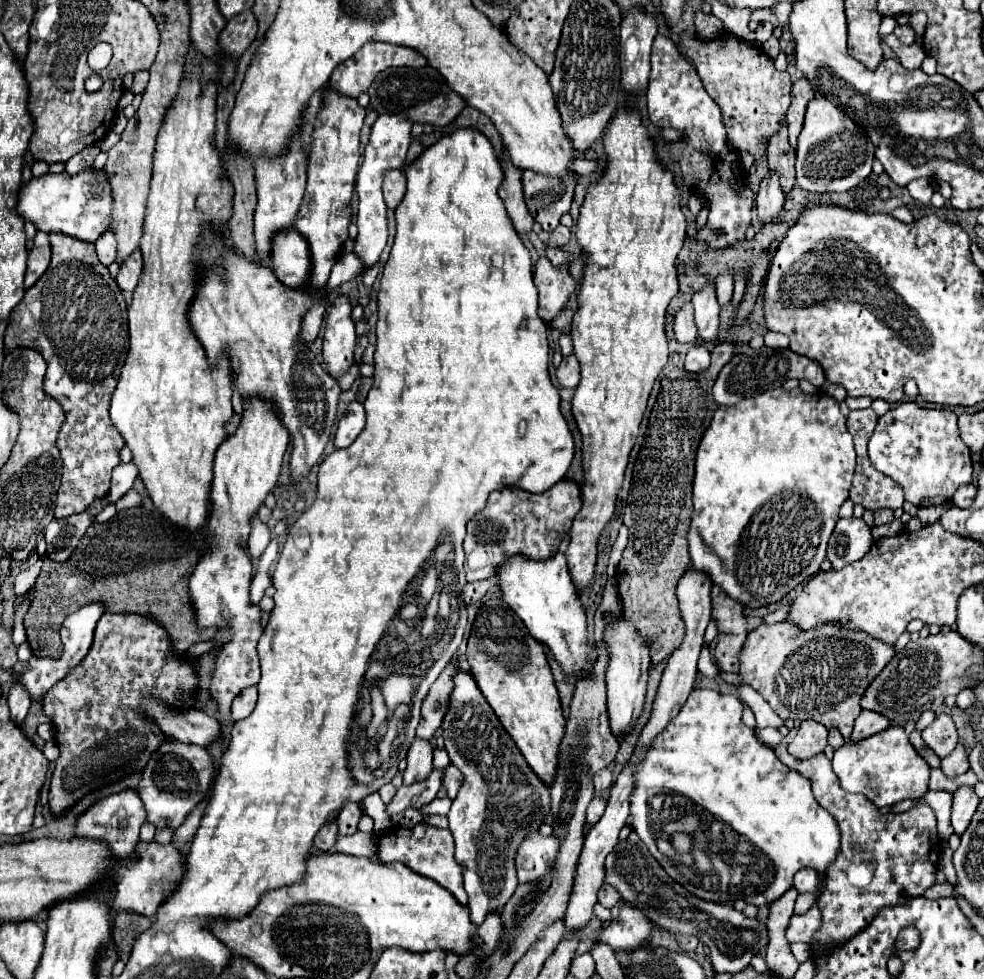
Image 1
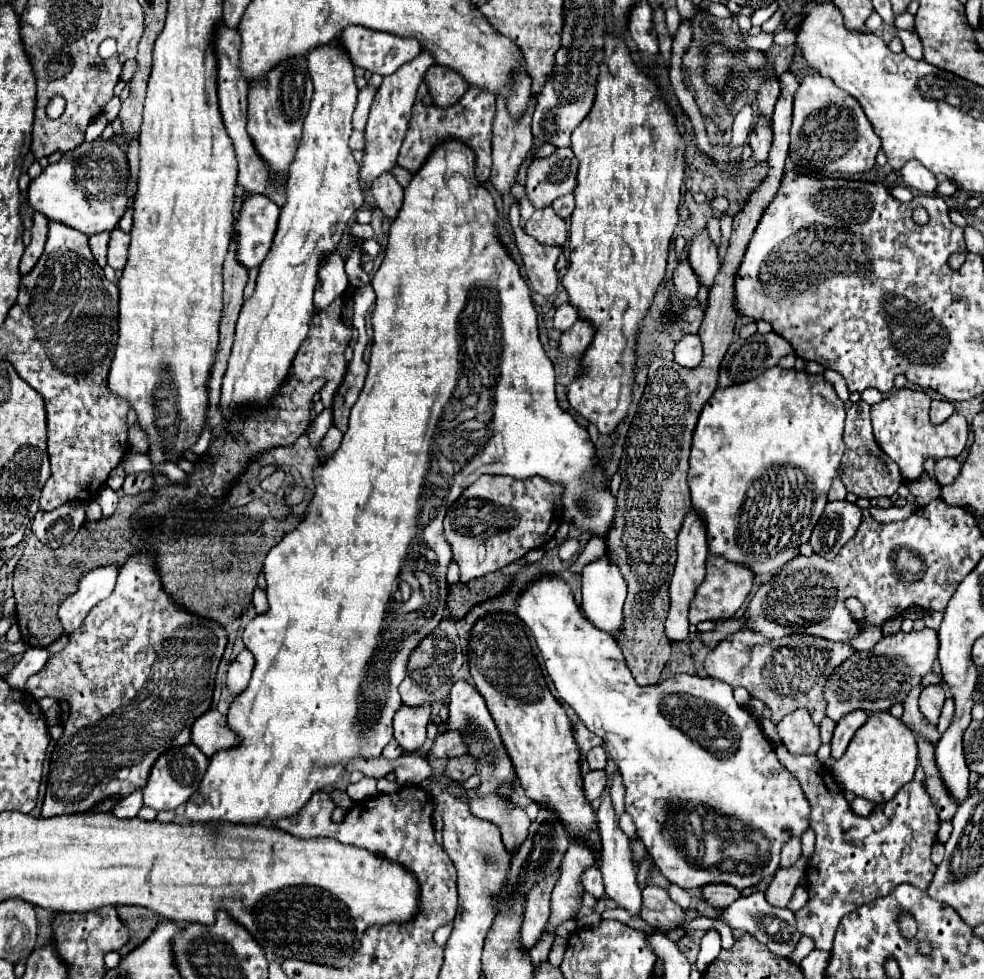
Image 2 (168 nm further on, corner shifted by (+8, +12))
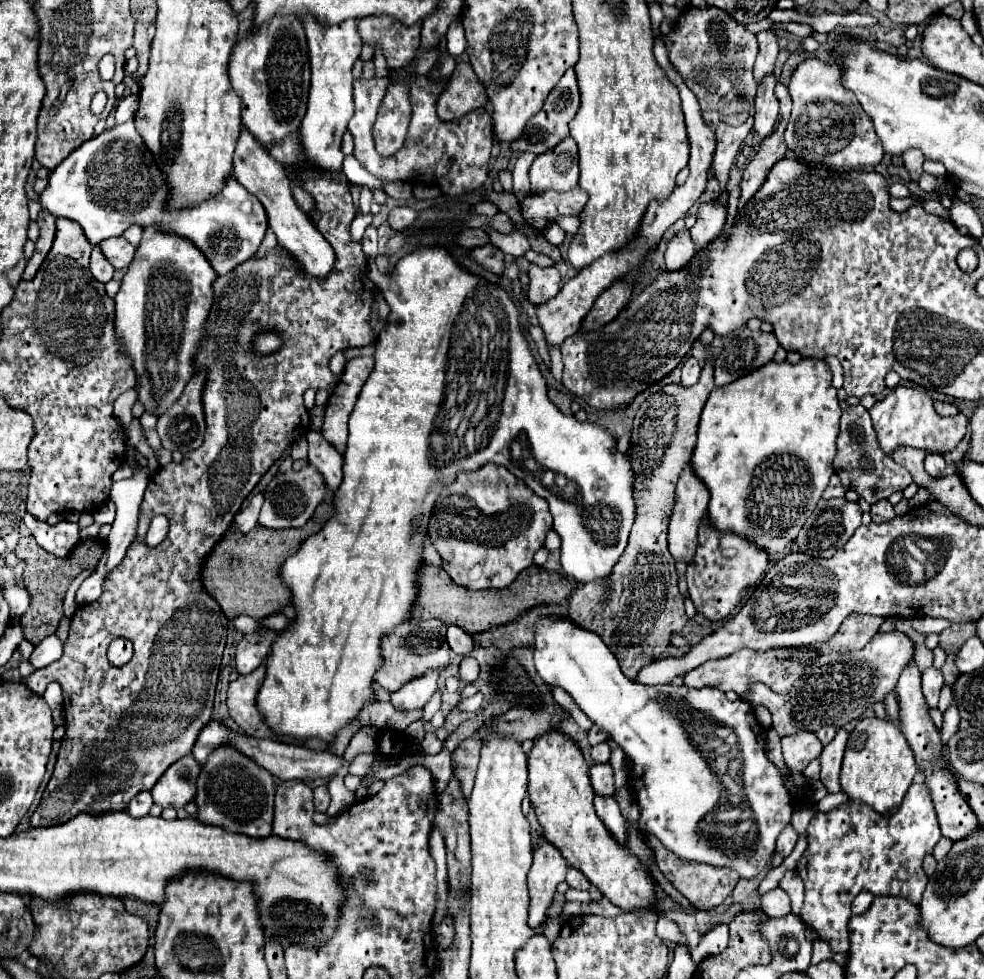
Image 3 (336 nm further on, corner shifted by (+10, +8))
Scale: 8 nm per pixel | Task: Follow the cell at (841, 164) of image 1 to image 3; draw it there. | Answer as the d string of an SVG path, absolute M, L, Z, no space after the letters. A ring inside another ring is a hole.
M816 57L804 59L794 69L788 83L794 105L784 135L788 149L792 149L796 159L804 163L818 161L842 169L852 169L858 165L876 167L884 157L882 143L874 131L872 119L864 113L854 93L842 87L840 79L842 69L836 63L824 63Z

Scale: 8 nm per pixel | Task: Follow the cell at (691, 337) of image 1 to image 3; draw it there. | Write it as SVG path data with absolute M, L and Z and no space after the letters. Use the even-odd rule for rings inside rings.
M688 229L678 231L666 249L666 269L668 271L682 269L694 257L694 251L696 251L696 245L690 237L690 231Z

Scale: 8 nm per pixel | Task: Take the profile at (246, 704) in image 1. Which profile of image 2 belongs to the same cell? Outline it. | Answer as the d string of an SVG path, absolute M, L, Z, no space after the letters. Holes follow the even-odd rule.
M244 649L230 665L228 669L228 677L226 677L226 687L230 693L234 695L240 695L248 683L250 683L250 675L252 675L252 669L254 669L254 659L252 659L252 653L248 649Z

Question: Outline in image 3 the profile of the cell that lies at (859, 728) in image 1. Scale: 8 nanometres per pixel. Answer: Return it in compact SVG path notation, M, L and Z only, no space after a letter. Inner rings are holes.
M838 729L834 741L828 743L820 755L820 781L824 783L828 793L840 793L842 791L840 783L838 783L838 775L840 775L846 739L848 739L848 733L844 729Z

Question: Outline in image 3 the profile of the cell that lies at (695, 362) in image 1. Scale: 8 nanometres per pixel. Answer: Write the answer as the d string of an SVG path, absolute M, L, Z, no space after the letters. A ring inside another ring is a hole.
M688 357L682 367L682 385L690 387L690 385L698 383L698 377L700 377L700 365L694 357Z

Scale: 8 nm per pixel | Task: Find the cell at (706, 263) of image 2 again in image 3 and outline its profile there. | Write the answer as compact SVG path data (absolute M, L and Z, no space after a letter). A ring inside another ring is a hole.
M708 201L708 203L700 203L698 207L698 221L696 225L690 229L694 243L698 245L698 249L706 247L724 227L726 223L726 215L728 215L728 207L720 201Z

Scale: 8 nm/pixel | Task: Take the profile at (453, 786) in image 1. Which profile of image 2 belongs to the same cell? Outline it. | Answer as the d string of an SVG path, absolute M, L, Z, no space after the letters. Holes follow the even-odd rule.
M462 755L448 761L444 775L450 777L452 781L466 781L468 777L474 775L474 767L476 767L474 759L470 755Z

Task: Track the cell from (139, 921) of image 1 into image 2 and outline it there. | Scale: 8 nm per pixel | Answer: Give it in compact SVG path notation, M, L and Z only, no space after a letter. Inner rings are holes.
M116 907L118 917L130 931L130 941L120 949L122 955L128 955L134 947L138 947L156 927L160 917L144 907Z

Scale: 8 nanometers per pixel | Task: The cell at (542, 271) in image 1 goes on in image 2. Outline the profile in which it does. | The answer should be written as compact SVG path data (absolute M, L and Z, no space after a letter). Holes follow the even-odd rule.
M513 202L509 220L512 229L514 229L514 239L516 245L520 249L524 267L526 267L526 275L528 281L532 285L532 289L544 297L556 293L556 285L558 285L558 273L556 273L556 261L562 255L562 247L548 247L538 243L534 237L526 235L526 231L522 229L520 221L518 221L518 206Z

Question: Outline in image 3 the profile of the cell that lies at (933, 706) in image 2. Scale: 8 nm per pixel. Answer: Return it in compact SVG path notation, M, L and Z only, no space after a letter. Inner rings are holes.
M936 667L924 669L924 673L922 673L922 691L924 691L928 707L936 707L938 705L938 695L940 695L942 685L944 685L944 679L942 679L942 671L940 669L936 669Z

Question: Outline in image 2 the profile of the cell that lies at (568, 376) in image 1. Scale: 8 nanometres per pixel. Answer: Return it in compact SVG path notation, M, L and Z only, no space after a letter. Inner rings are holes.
M578 319L568 331L562 333L558 351L564 353L564 355L580 355L580 353L584 353L586 347L590 345L592 335L594 335L592 325L590 325L588 321Z

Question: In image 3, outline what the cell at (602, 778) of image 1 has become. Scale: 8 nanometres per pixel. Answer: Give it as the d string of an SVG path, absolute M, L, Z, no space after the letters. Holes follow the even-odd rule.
M604 741L604 743L596 745L596 747L592 747L592 759L594 759L594 763L608 763L608 759L610 759L610 745Z

